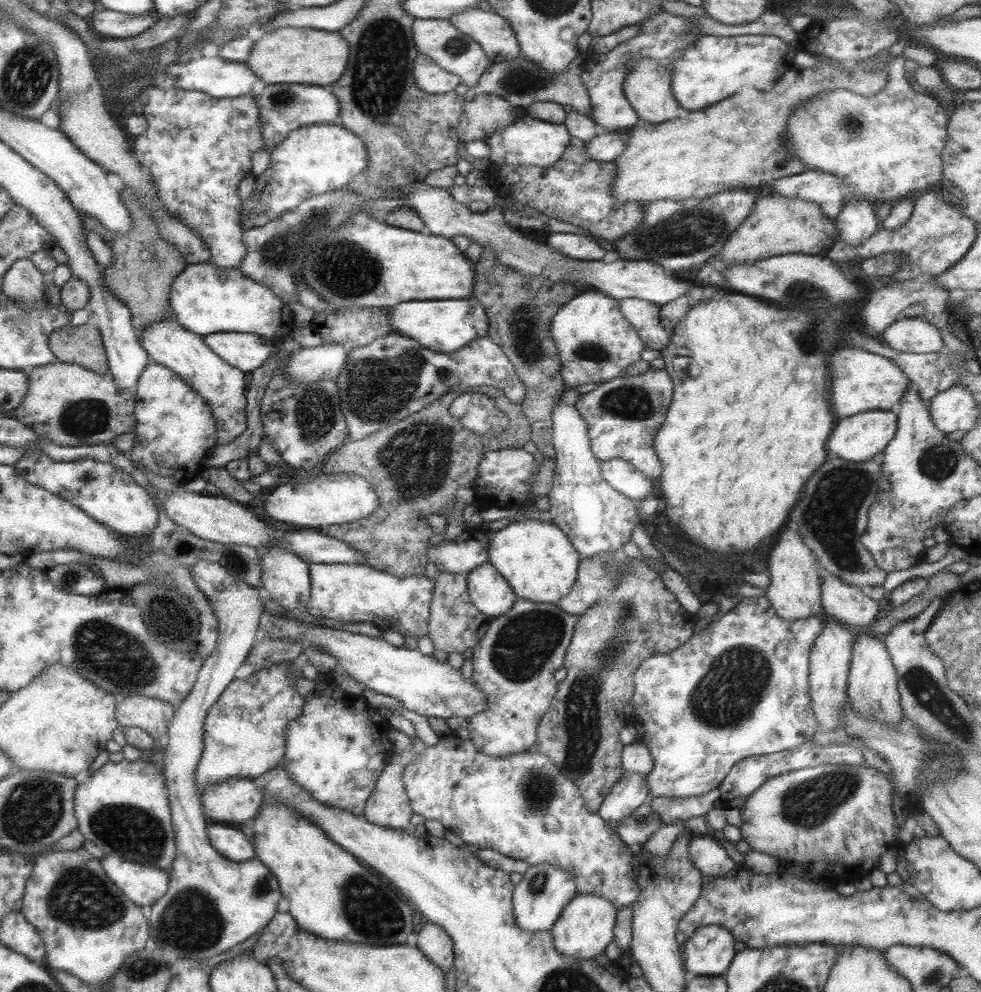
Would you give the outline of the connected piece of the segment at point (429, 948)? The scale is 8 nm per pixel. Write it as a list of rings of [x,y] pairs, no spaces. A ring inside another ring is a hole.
[[[424,923],[416,930],[414,946],[417,946],[432,963],[447,973],[453,965],[455,954],[452,939],[438,925]]]

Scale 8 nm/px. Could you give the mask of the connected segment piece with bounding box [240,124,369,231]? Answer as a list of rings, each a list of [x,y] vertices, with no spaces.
[[[316,124],[292,130],[284,141],[269,149],[269,154],[270,165],[268,165],[268,169],[258,178],[258,185],[252,192],[252,196],[242,202],[240,224],[244,231],[254,228],[254,225],[250,222],[252,218],[258,218],[256,226],[264,226],[262,224],[262,214],[267,216],[267,220],[272,220],[282,216],[288,210],[294,210],[300,202],[307,198],[346,187],[346,184],[357,174],[366,170],[369,163],[364,142],[356,134],[348,132],[346,128],[342,128],[339,124]]]

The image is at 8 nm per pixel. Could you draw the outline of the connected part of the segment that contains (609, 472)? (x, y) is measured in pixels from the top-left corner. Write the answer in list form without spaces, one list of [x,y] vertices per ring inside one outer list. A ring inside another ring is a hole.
[[[622,459],[600,461],[600,473],[608,485],[633,501],[644,500],[656,491],[652,479]]]

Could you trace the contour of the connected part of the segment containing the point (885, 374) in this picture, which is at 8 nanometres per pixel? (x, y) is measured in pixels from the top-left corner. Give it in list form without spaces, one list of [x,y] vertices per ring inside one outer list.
[[[841,346],[830,358],[830,405],[838,419],[871,411],[895,411],[911,385],[904,371],[886,357],[858,347]]]

